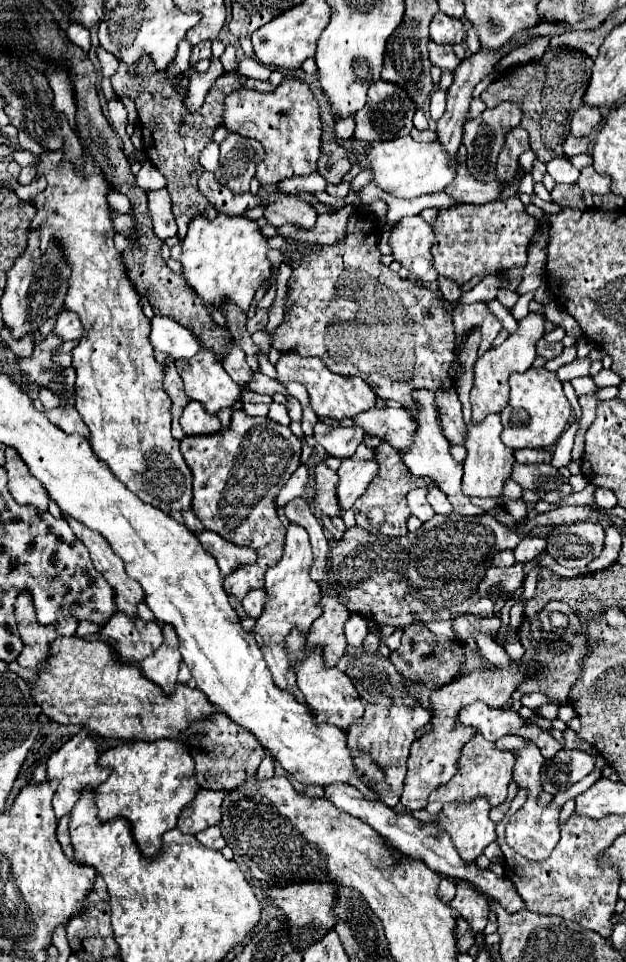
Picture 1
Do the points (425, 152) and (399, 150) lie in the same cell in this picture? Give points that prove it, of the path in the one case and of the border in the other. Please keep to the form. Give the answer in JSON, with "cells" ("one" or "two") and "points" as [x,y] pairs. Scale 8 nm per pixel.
{"cells":"one","points":[[412,155]]}

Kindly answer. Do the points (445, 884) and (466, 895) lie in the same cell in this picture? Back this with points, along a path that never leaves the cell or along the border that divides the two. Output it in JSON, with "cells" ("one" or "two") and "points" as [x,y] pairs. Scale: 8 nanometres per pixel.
{"cells":"two","points":[[449,903],[455,898],[455,895],[457,895],[456,884]]}

